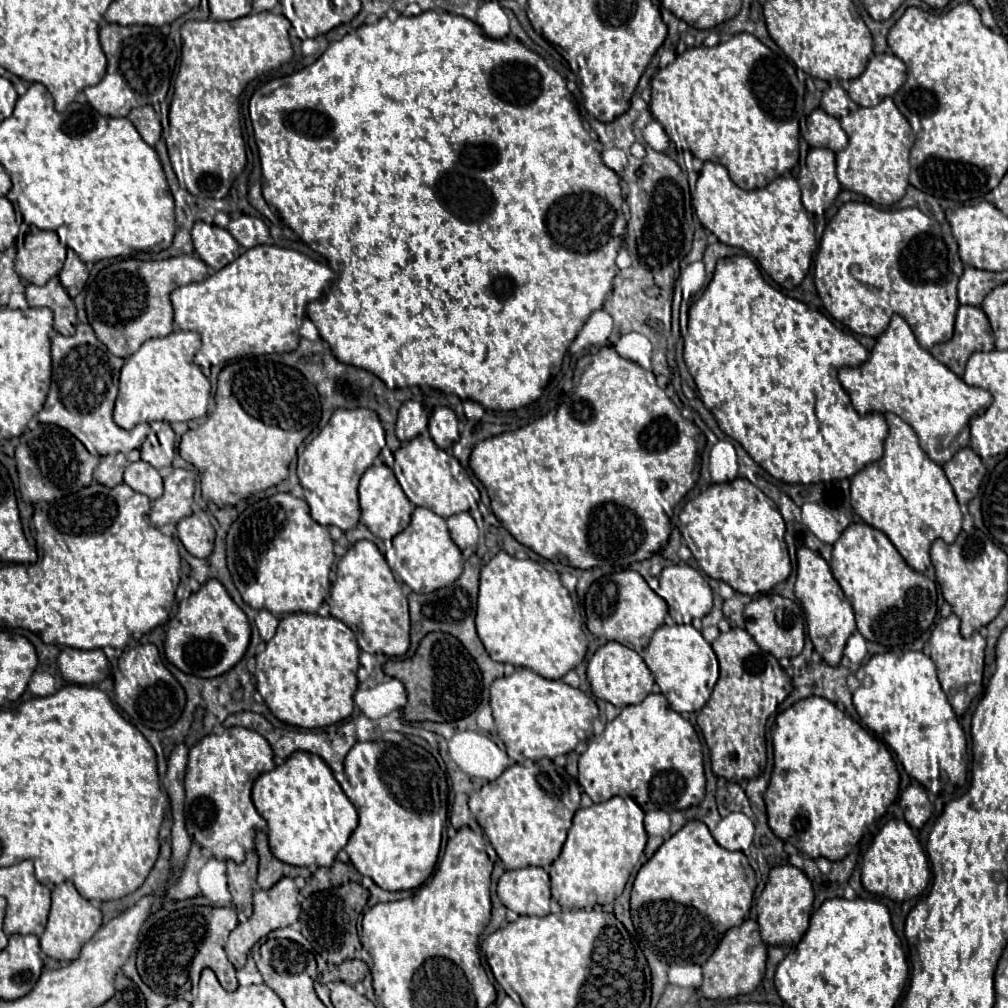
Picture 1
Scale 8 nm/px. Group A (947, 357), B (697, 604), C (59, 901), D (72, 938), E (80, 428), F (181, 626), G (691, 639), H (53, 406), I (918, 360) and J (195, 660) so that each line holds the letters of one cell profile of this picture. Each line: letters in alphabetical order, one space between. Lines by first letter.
A
B
C D
E H
F J
G
I

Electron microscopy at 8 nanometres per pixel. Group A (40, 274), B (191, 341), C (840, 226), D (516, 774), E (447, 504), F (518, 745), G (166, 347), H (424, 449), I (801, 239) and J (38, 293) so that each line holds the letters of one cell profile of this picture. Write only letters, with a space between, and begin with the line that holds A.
A
B G
C
D
E H
F
I
J

